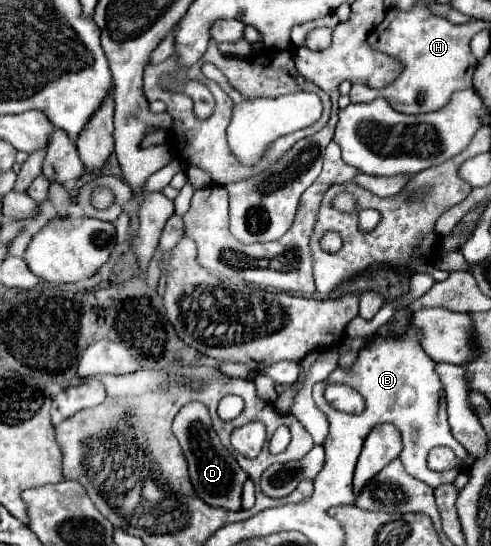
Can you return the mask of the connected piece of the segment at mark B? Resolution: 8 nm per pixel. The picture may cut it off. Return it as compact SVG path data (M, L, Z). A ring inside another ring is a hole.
M409 324L401 336L377 336L369 346L365 346L359 352L359 358L349 372L337 368L335 372L331 372L331 376L327 376L327 380L313 386L313 398L317 402L317 408L325 412L331 424L329 436L323 444L325 466L315 480L315 492L313 492L313 500L319 508L327 510L331 506L355 504L353 486L351 486L353 470L365 438L377 424L395 424L399 428L403 442L399 458L411 476L419 478L431 488L437 488L441 484L451 484L457 478L457 474L461 472L459 468L433 472L427 466L427 454L435 446L449 446L459 462L467 458L467 450L453 438L451 428L447 424L445 392L439 374L435 370L435 364L437 362L433 362L423 352L423 346L419 344L419 332L415 332L415 328L411 328ZM327 384L347 384L353 390L357 390L365 398L365 410L361 414L345 414L335 408L327 408L327 400L323 396Z

